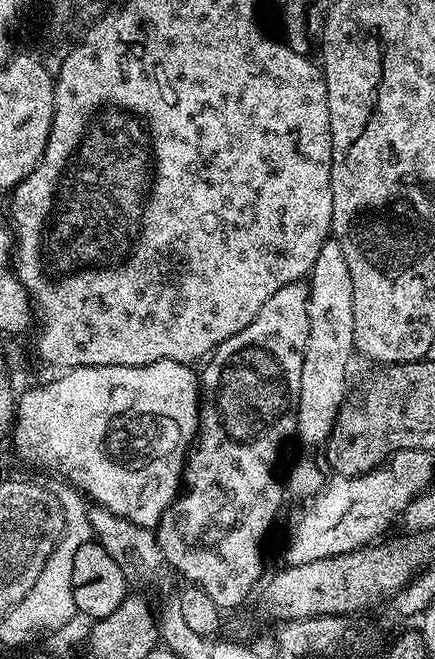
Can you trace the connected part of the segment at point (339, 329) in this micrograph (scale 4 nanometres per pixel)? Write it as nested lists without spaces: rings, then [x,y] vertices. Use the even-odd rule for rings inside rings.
[[[329,238],[318,252],[315,264],[306,280],[308,286],[308,313],[310,338],[302,358],[302,386],[296,407],[296,436],[313,436],[320,442],[327,441],[336,421],[341,404],[345,403],[344,391],[348,388],[348,363],[354,357],[354,282],[350,266],[342,253],[341,244]]]

